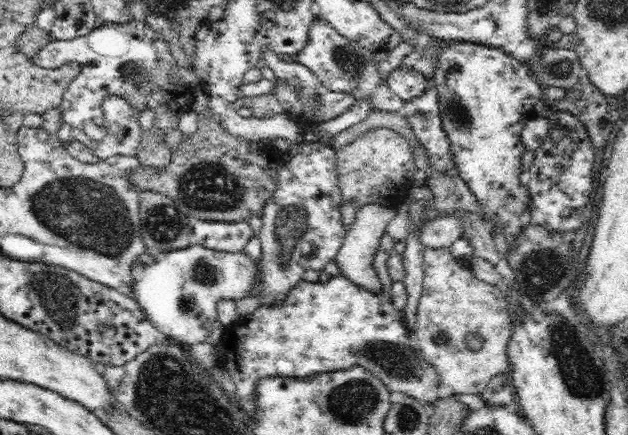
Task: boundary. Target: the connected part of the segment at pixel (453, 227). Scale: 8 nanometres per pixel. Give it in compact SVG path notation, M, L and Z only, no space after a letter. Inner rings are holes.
M442 215L423 223L419 239L429 248L450 248L455 240L462 237L461 233L462 223L457 215Z

